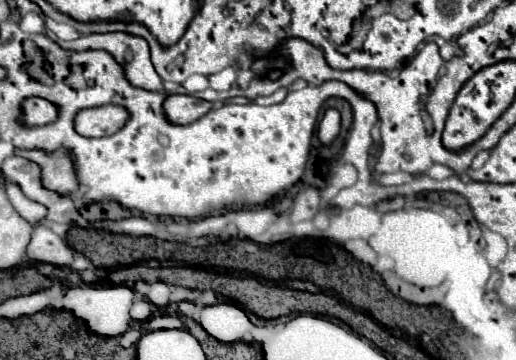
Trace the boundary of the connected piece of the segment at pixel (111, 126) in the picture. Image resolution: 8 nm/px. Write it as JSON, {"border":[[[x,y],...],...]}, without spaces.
{"border":[[[106,104],[106,106],[78,112],[74,126],[78,134],[88,138],[98,138],[98,136],[110,136],[118,132],[120,128],[124,128],[128,118],[130,118],[130,112],[126,112],[126,108],[116,104]]]}

